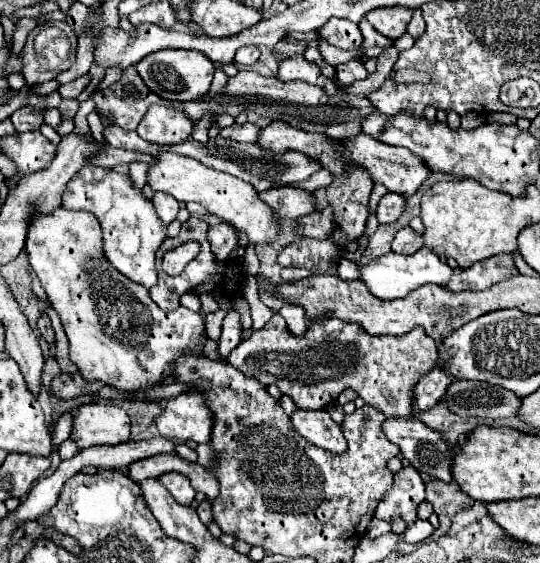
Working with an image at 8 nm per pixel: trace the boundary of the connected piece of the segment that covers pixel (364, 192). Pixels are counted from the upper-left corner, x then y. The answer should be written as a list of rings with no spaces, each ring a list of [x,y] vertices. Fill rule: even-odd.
[[[354,168],[348,178],[334,178],[334,182],[328,188],[320,188],[316,190],[316,210],[324,210],[324,208],[332,208],[334,210],[334,218],[338,224],[338,230],[332,234],[332,240],[338,242],[340,246],[346,244],[346,240],[358,240],[364,232],[364,224],[368,218],[368,198],[372,192],[374,184],[368,176],[366,170]]]

